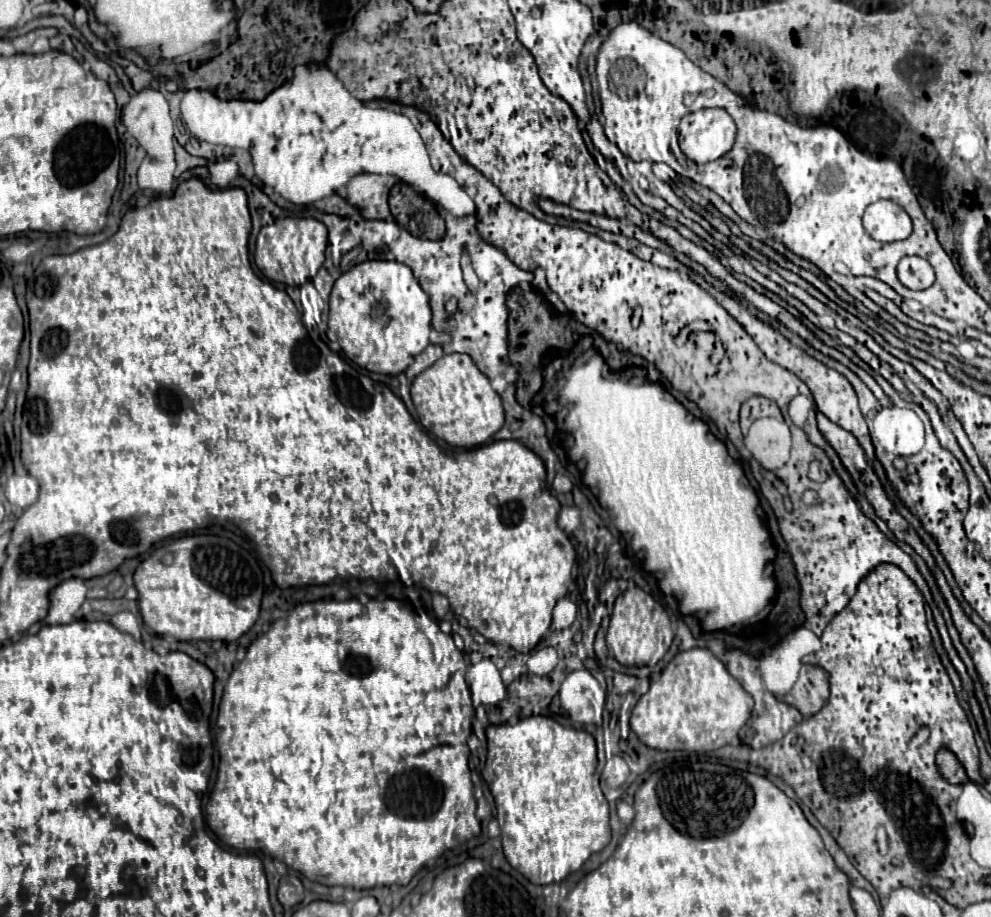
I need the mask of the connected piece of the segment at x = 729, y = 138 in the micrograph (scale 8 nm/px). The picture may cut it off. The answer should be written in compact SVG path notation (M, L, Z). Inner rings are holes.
M700 109L680 123L680 149L694 163L710 163L734 147L736 123L724 109Z

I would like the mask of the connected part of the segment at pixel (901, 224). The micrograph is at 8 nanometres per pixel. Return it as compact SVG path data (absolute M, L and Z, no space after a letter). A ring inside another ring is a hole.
M876 201L868 205L862 221L866 233L882 243L904 241L908 235L912 235L910 215L892 201Z

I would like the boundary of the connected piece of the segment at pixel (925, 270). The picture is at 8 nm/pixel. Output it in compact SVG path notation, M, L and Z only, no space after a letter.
M904 257L898 263L898 279L904 287L912 291L922 291L932 287L936 281L936 275L932 271L932 265L922 257Z

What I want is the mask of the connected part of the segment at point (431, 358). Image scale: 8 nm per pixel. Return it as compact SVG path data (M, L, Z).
M428 345L416 359L414 363L406 369L406 377L412 381L418 373L422 373L424 369L428 369L436 359L440 359L444 353L442 353L442 347L440 345Z

